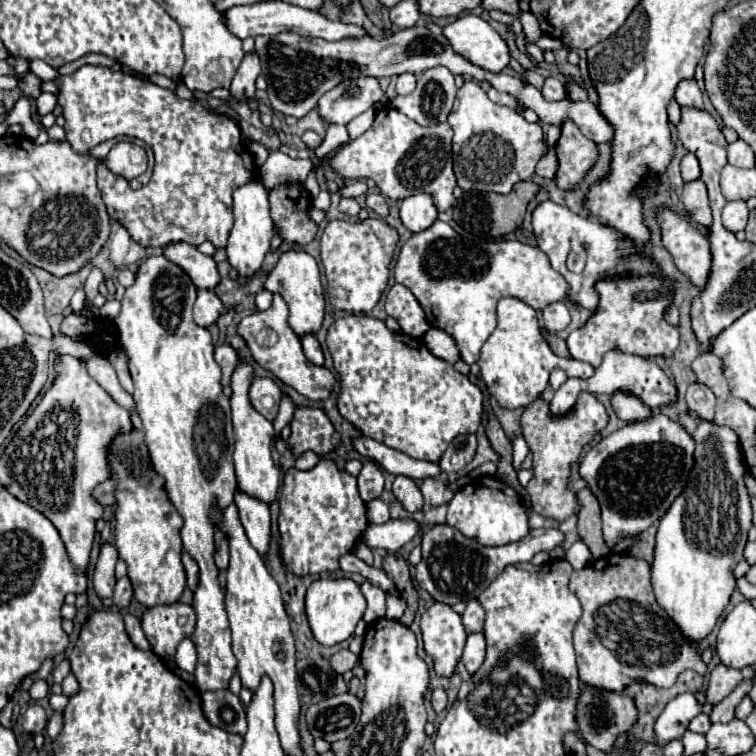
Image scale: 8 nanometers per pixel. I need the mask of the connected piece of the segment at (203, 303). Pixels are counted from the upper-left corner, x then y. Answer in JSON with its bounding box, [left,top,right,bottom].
[193,290,225,328]

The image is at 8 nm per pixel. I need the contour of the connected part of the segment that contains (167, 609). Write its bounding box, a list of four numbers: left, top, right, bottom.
[141,602,195,658]

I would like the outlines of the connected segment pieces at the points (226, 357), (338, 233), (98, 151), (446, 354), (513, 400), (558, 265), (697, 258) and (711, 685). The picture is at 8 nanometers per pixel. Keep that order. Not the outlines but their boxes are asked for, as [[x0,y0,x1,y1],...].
[[215,344,241,386],[321,218,399,312],[89,137,127,160],[425,328,459,364],[481,298,595,408],[533,200,659,310],[655,206,711,290],[707,666,755,704]]

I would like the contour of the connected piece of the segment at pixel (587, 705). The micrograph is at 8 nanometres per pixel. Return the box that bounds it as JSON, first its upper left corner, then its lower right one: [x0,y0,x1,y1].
[575,684,637,752]

